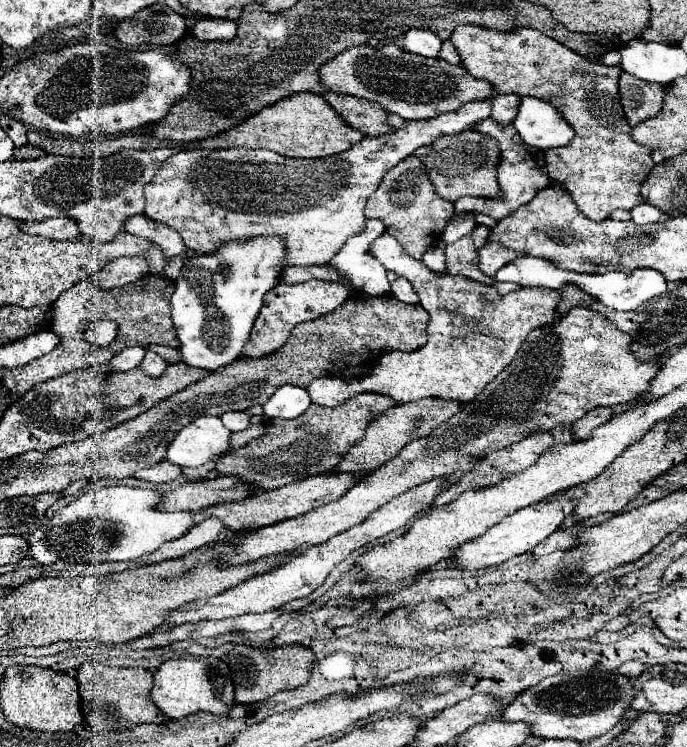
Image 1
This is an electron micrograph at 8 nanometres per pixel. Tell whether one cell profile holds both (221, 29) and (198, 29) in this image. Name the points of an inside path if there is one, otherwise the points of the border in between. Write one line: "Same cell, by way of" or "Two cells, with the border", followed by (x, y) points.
Same cell, by way of (200, 27)

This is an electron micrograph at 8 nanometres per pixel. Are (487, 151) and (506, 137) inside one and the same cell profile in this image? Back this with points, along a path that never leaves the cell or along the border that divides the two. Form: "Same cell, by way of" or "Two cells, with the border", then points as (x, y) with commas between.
Two cells, with the border (500, 189), (497, 182), (500, 150), (496, 140), (472, 128)

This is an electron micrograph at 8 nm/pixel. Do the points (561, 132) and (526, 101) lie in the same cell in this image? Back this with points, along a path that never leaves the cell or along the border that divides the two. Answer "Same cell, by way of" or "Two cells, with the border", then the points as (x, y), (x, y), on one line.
Same cell, by way of (542, 120)

